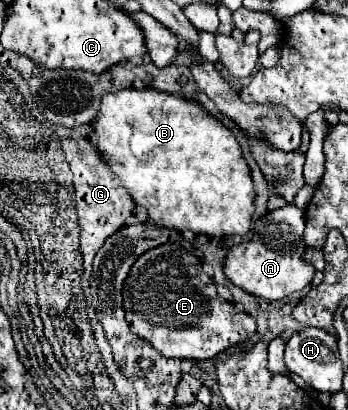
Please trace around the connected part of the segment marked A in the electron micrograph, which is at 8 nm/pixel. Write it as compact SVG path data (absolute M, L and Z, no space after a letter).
M293 204L261 216L253 224L253 238L229 250L223 266L225 276L235 286L267 300L279 300L293 292L303 290L305 286L309 286L315 274L313 266L301 260L301 254L305 250L303 230L305 230L305 212Z

